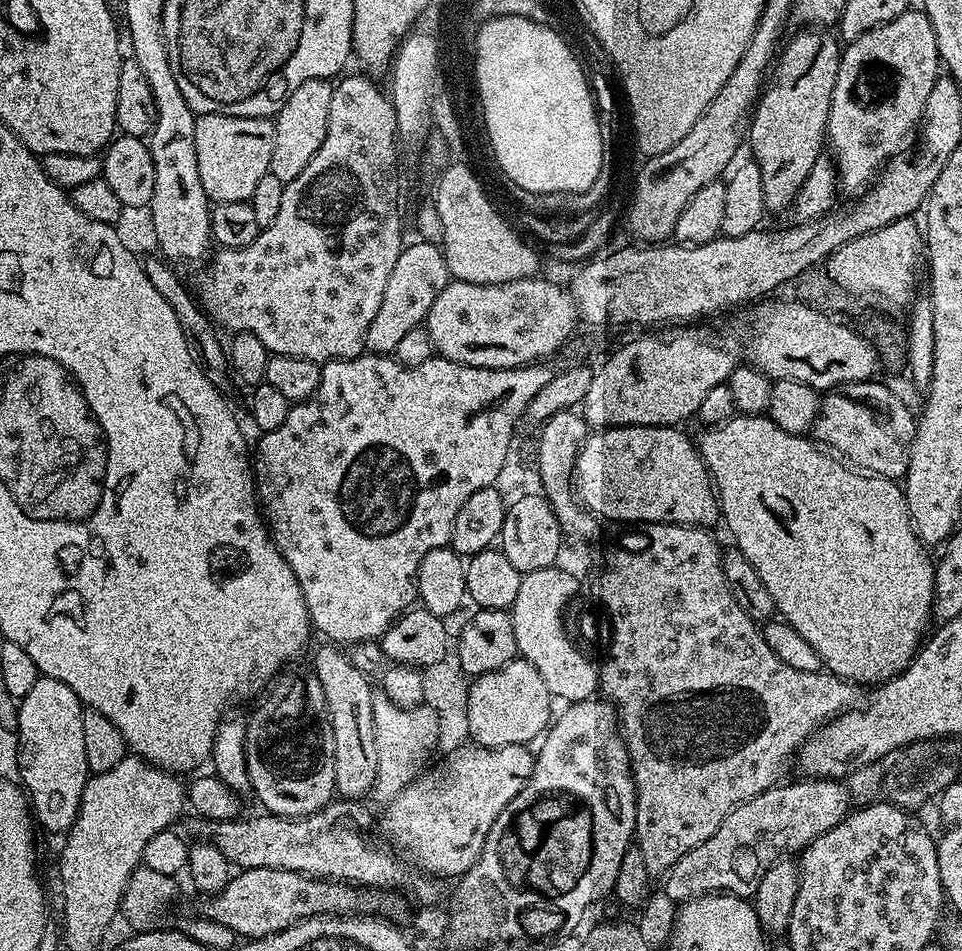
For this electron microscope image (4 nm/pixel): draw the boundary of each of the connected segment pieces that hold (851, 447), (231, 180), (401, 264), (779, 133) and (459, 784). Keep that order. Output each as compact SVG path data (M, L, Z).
M840 394L839 396L833 404L825 403L823 405L822 424L824 420L824 428L817 427L815 429L815 432L817 431L815 439L824 446L832 444L833 449L831 448L831 451L833 453L842 454L845 461L851 462L859 471L865 474L875 474L884 476L887 480L899 481L908 472L910 450L916 437L917 417L915 415L911 416L911 411L907 407L885 415L862 401L852 400L851 397L845 394Z
M205 116L196 121L194 150L198 154L198 178L202 178L202 190L206 190L209 201L251 201L258 178L269 175L270 154L274 150L275 123L262 116Z
M416 240L405 245L400 252L398 262L394 264L382 303L378 306L378 314L374 314L374 322L366 330L365 349L372 354L395 353L398 342L407 331L421 327L427 321L430 306L434 299L451 283L449 267L443 249L428 241Z
M816 26L797 32L800 33L792 41L789 39L783 45L774 68L776 84L769 83L763 89L746 133L747 143L752 143L751 159L762 170L764 207L769 213L783 208L785 211L791 205L796 191L806 182L806 174L810 174L814 162L822 155L832 91L834 82L838 82L841 41L828 33L831 31Z
M525 745L467 747L450 753L437 776L424 776L408 783L395 798L387 801L388 809L380 820L381 830L389 836L387 839L421 873L436 878L459 878L474 866L486 834L490 834L490 826L494 826L498 814L506 810L514 794L526 786L532 773L534 756Z

